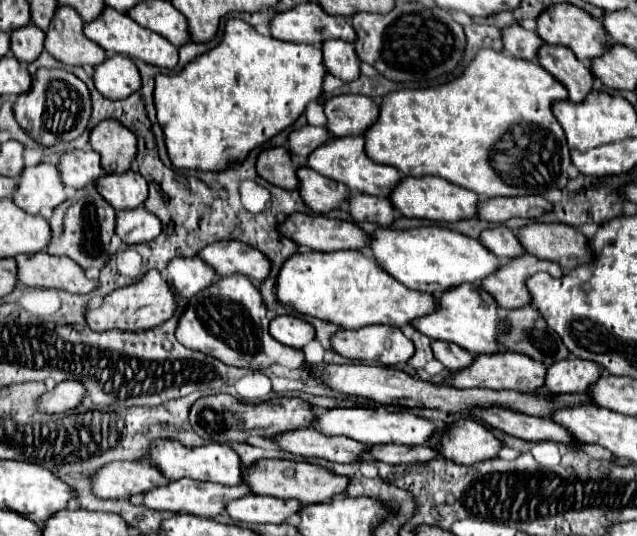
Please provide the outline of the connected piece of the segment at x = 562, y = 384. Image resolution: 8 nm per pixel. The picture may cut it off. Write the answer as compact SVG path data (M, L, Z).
M565 359L555 361L547 367L545 387L559 395L559 393L585 393L591 383L599 379L599 367L593 361L583 359Z

